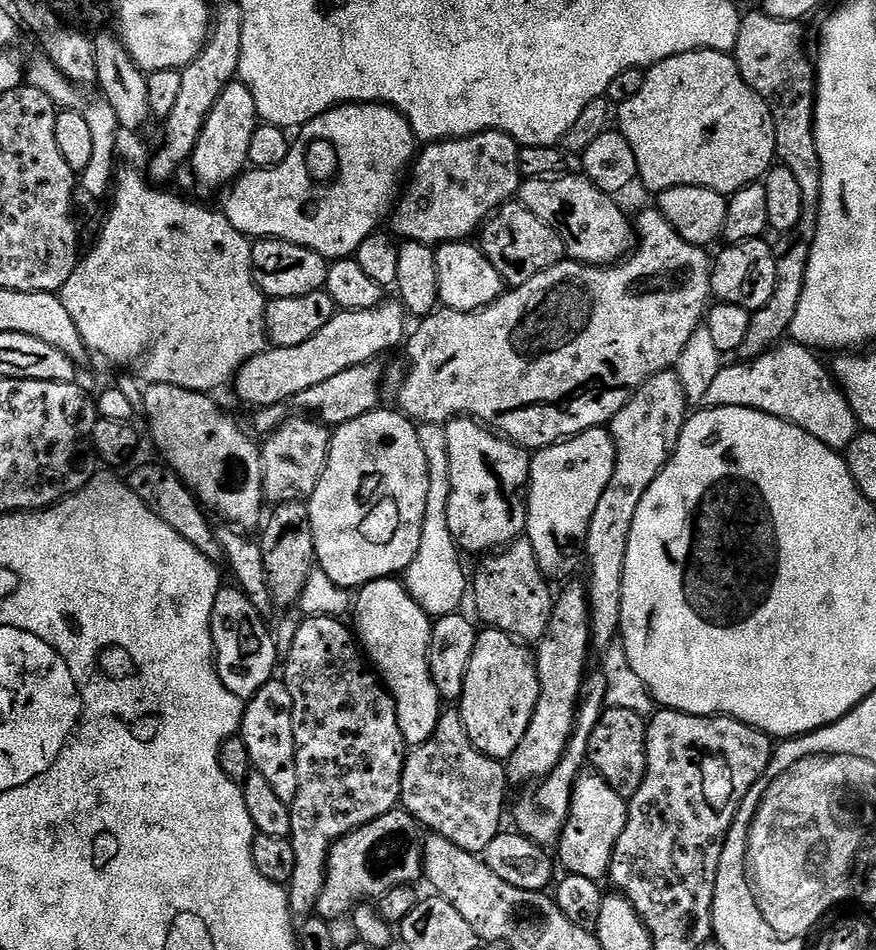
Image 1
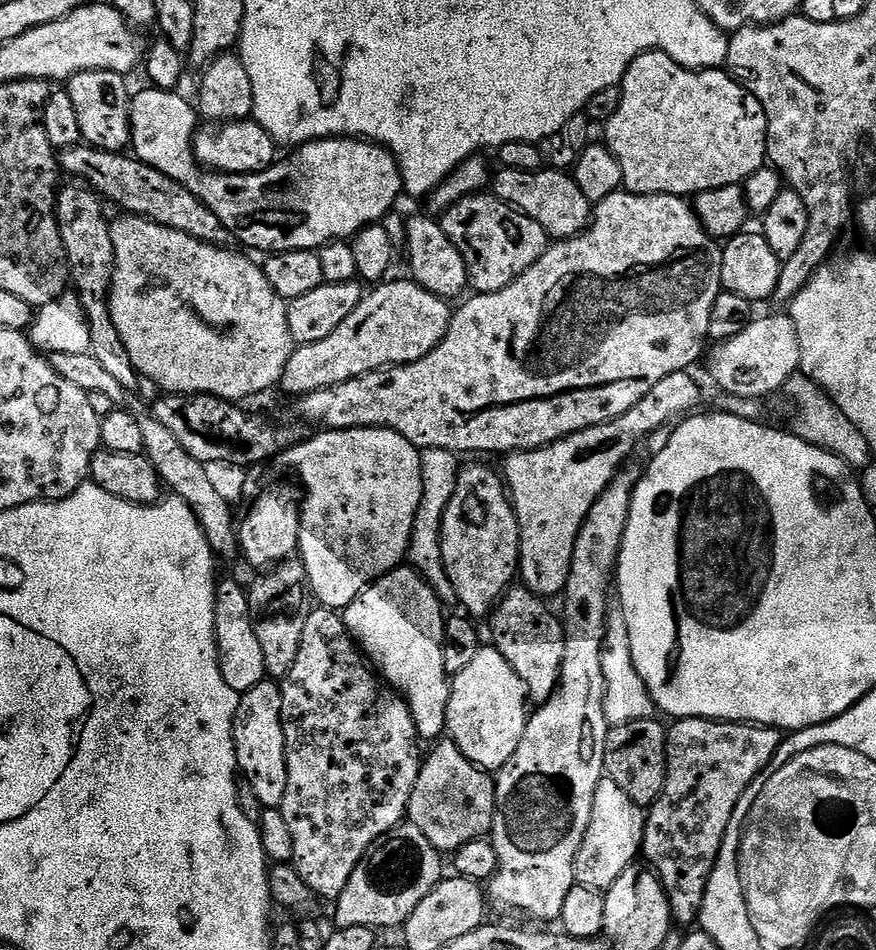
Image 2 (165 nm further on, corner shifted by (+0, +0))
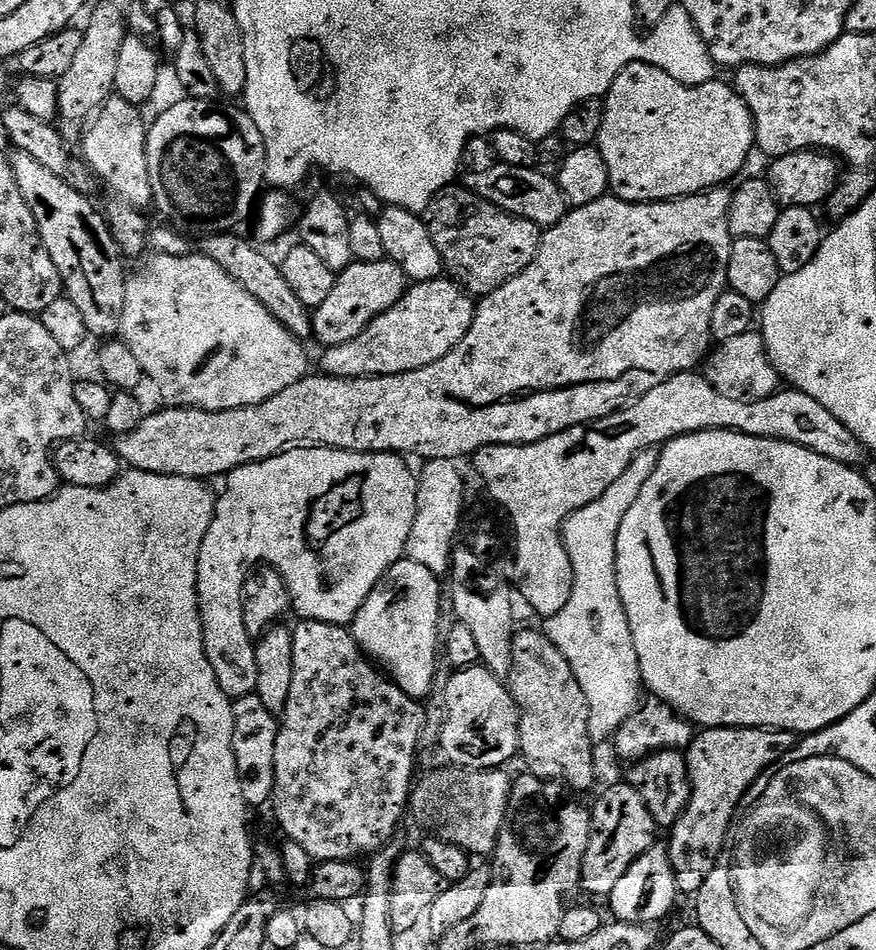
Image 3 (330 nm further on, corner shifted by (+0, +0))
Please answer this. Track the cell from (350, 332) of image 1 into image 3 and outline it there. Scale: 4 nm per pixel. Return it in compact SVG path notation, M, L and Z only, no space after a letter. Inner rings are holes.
M451 278L413 283L398 303L374 318L358 338L350 338L342 346L324 348L323 371L342 380L358 380L422 370L422 366L446 358L466 338L476 317L476 306L477 301Z

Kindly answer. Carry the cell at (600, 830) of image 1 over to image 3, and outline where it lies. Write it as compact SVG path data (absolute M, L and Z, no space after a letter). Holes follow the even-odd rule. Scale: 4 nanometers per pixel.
M621 782L621 784L612 784L600 797L596 800L596 805L591 805L590 815L592 817L592 829L590 830L590 838L586 846L586 854L584 855L584 865L580 871L583 887L588 887L592 892L600 894L610 894L614 890L614 886L618 886L618 878L622 878L622 874L626 874L626 870L630 870L630 866L635 860L651 848L657 839L658 825L646 802L642 800L642 794L638 794L638 790L634 790L631 784Z

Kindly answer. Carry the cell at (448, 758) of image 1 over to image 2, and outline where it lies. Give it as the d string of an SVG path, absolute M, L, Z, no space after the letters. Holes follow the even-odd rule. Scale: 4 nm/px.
M451 738L441 739L433 743L431 748L432 753L429 756L427 753L423 757L418 782L414 782L414 790L410 794L406 816L409 821L412 819L413 826L421 832L419 835L427 843L432 844L437 853L454 854L462 846L466 846L466 842L483 840L491 833L496 813L496 782L485 769L470 762L470 758L466 758L462 750L458 750L458 746Z

